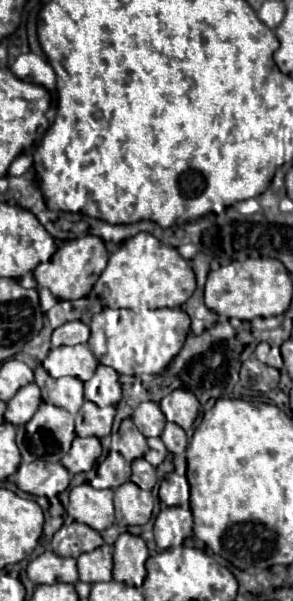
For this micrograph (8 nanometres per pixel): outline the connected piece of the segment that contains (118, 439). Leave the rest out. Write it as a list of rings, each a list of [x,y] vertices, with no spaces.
[[[125,419],[119,430],[111,435],[111,450],[119,452],[127,461],[132,462],[145,455],[147,439],[135,427],[131,419]]]

